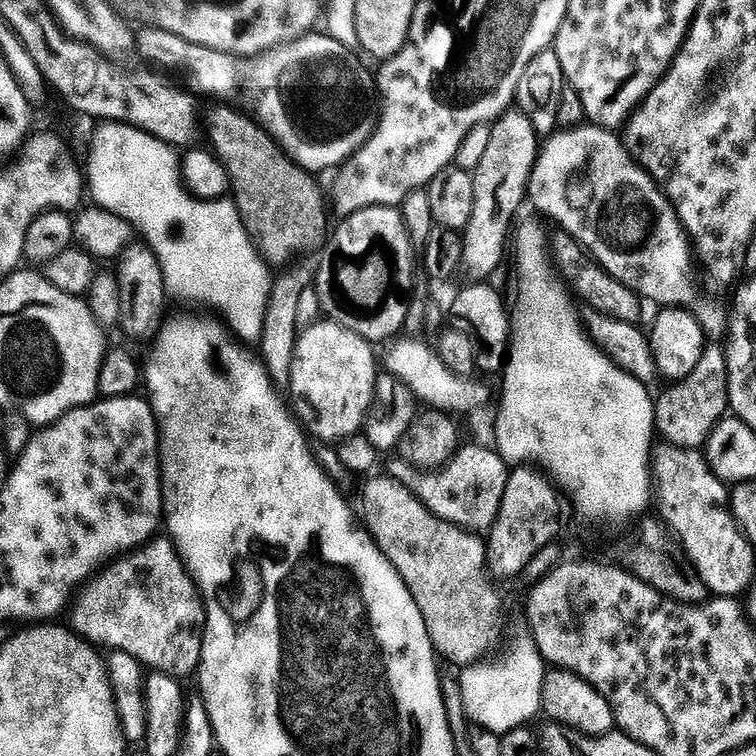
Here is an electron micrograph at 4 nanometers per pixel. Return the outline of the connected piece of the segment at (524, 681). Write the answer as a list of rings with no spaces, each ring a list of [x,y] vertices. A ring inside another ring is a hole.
[[[527,637],[520,639],[506,654],[492,659],[467,665],[460,672],[461,692],[467,717],[492,734],[505,736],[541,713],[548,666],[535,641]]]

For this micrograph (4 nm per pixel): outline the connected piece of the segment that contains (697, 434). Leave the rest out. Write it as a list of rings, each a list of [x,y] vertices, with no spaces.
[[[707,345],[702,362],[687,382],[668,387],[670,389],[657,397],[656,426],[661,437],[682,448],[701,447],[711,437],[715,424],[729,409],[727,366],[728,358],[725,358],[721,348]]]

